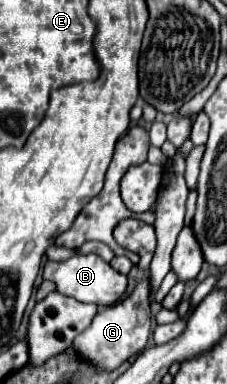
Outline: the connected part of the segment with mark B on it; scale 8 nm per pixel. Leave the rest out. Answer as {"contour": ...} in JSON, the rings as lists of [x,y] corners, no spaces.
{"contour":[[[75,254],[65,262],[47,262],[43,270],[43,278],[55,282],[59,294],[71,296],[79,302],[93,302],[97,306],[111,306],[119,302],[119,298],[125,294],[125,288],[127,288],[127,276],[113,270],[97,254],[87,254],[87,256]]]}

